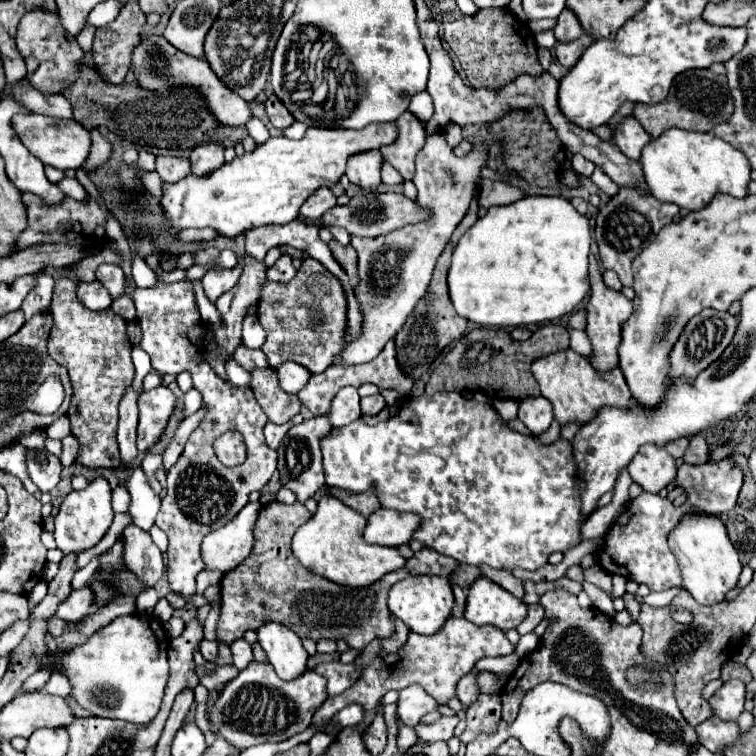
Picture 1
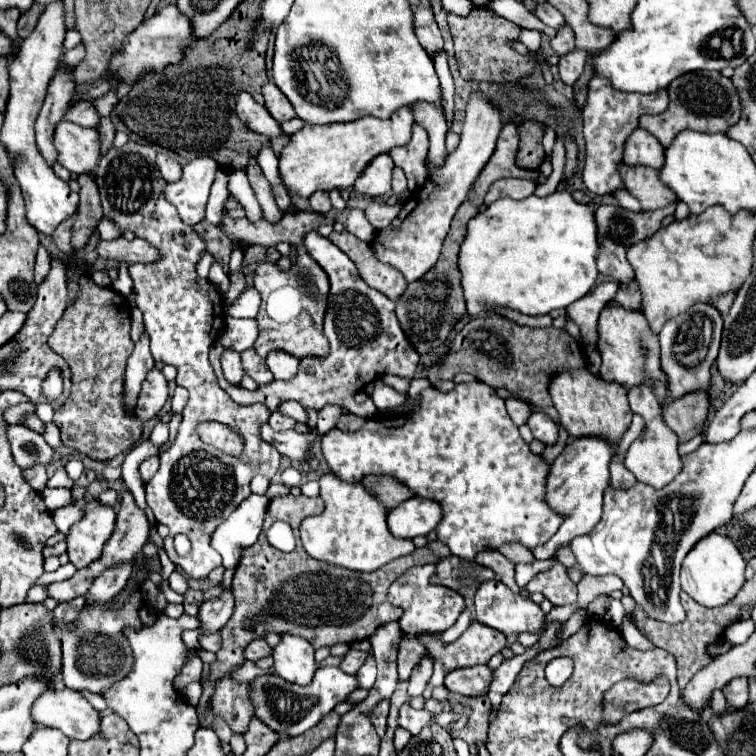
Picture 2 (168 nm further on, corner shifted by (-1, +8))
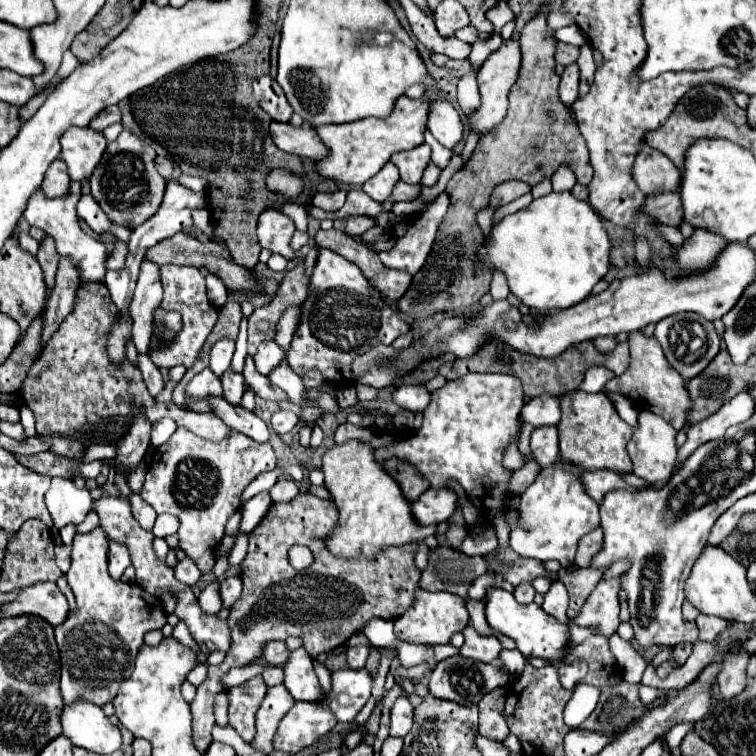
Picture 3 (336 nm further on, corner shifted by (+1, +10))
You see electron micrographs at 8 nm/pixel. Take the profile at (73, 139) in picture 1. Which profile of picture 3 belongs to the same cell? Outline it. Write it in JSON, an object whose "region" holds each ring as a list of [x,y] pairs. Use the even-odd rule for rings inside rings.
{"region":[[[70,128],[60,138],[62,154],[60,158],[68,166],[72,180],[84,180],[92,176],[92,170],[98,166],[108,142],[102,132],[92,128]]]}

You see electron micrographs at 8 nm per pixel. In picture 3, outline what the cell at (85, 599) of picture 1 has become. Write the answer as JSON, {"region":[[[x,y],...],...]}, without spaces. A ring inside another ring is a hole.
{"region":[[[110,542],[108,546],[108,564],[110,564],[110,576],[114,580],[120,580],[122,572],[130,566],[130,554],[124,544]]]}

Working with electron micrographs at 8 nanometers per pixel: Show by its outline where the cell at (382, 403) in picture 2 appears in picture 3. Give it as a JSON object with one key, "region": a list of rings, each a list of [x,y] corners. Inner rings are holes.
{"region":[[[400,386],[394,392],[394,402],[410,412],[424,412],[430,402],[430,392],[424,386]]]}

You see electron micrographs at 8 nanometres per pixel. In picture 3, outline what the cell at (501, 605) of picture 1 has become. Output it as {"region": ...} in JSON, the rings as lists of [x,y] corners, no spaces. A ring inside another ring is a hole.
{"region":[[[490,590],[488,592],[488,602],[486,602],[486,618],[488,624],[506,634],[508,638],[512,638],[516,642],[516,648],[524,654],[524,656],[538,656],[542,660],[548,660],[552,666],[556,666],[558,670],[558,678],[560,684],[564,688],[574,688],[578,680],[582,680],[586,676],[588,666],[568,666],[564,664],[566,656],[568,656],[568,648],[570,648],[570,634],[568,634],[568,624],[558,622],[554,616],[546,614],[538,604],[528,604],[522,606],[516,602],[516,598],[506,592],[506,590]]]}

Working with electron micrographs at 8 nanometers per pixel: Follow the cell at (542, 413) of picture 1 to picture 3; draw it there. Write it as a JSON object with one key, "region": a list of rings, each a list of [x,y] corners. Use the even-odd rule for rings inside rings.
{"region":[[[554,426],[536,428],[530,446],[532,446],[534,460],[542,470],[554,466],[558,460],[558,430]]]}

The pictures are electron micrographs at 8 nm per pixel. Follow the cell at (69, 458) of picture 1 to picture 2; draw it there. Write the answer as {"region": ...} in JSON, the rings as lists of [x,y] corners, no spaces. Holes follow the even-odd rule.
{"region":[[[54,422],[46,424],[46,432],[44,432],[44,438],[46,442],[52,446],[52,448],[58,448],[62,444],[62,438],[60,438],[60,432],[58,432],[58,426]]]}

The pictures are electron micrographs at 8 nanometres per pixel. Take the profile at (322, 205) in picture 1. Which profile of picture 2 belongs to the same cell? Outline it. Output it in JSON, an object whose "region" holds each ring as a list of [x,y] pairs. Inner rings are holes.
{"region":[[[314,192],[314,194],[310,196],[310,206],[312,206],[312,210],[318,212],[318,214],[326,214],[328,210],[332,210],[328,192]]]}

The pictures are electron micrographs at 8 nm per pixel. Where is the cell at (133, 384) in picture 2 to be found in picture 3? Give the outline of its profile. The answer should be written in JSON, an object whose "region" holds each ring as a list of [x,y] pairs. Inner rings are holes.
{"region":[[[144,260],[140,266],[140,278],[136,284],[132,300],[132,318],[134,318],[134,344],[138,352],[148,352],[148,342],[152,334],[152,312],[162,302],[162,284],[160,284],[160,266]]]}

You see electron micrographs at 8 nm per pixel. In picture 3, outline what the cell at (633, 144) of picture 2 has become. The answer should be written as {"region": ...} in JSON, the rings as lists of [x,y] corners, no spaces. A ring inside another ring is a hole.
{"region":[[[644,144],[634,162],[634,180],[646,196],[654,196],[658,192],[676,192],[680,188],[680,170],[670,158]]]}

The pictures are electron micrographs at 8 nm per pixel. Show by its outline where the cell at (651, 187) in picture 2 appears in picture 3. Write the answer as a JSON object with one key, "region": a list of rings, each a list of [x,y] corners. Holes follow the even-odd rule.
{"region":[[[664,192],[664,194],[656,194],[656,196],[648,196],[644,208],[650,214],[650,218],[658,220],[664,226],[680,228],[680,224],[684,220],[682,202],[680,202],[680,196],[676,192],[672,192],[672,194]]]}

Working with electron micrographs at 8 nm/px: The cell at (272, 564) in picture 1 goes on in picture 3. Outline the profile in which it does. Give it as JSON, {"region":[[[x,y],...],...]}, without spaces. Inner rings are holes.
{"region":[[[302,492],[292,502],[272,504],[268,514],[264,516],[264,520],[256,526],[256,530],[252,530],[248,554],[240,564],[240,568],[242,568],[240,576],[244,580],[244,590],[242,590],[242,596],[238,598],[238,602],[232,606],[230,616],[228,616],[228,626],[232,630],[232,646],[226,652],[226,658],[222,664],[208,666],[208,678],[202,686],[198,686],[196,698],[190,704],[192,706],[192,740],[200,754],[204,754],[204,750],[208,750],[208,746],[212,744],[212,736],[210,736],[210,732],[214,728],[212,704],[214,704],[214,696],[224,690],[220,684],[220,678],[230,668],[246,666],[246,664],[254,662],[256,658],[262,656],[264,646],[268,642],[286,640],[288,636],[302,638],[306,652],[312,658],[316,658],[322,652],[332,652],[334,648],[342,646],[370,618],[384,618],[384,620],[400,618],[416,600],[414,592],[416,592],[418,580],[420,580],[420,570],[414,564],[416,546],[414,544],[394,546],[394,548],[388,546],[388,550],[384,550],[384,554],[378,554],[376,558],[334,558],[334,554],[324,546],[324,538],[328,538],[328,534],[332,534],[332,530],[336,528],[336,520],[338,520],[338,510],[336,510],[334,502],[322,500],[310,492]],[[294,544],[308,546],[316,558],[316,562],[302,572],[294,570],[288,562],[288,548]]]}

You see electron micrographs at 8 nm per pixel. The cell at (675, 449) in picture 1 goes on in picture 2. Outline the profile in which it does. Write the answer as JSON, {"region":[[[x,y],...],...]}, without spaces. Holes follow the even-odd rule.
{"region":[[[706,390],[682,396],[662,408],[664,422],[670,430],[676,432],[678,442],[688,442],[694,436],[702,434],[708,412],[710,412],[710,402]]]}

